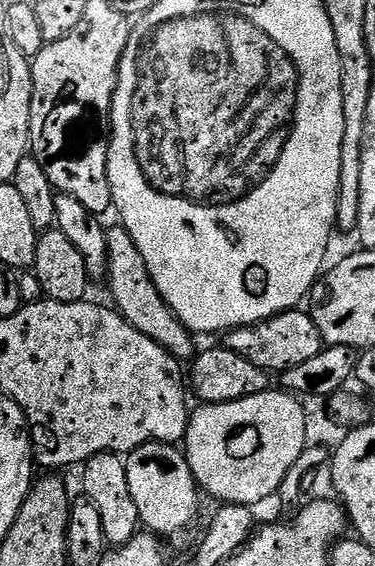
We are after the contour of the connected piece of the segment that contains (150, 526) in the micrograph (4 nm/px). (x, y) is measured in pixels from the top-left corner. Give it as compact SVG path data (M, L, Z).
M153 442L138 446L127 453L124 465L126 482L130 482L130 495L134 497L134 506L138 506L141 525L149 533L161 538L176 536L195 522L202 496L185 453L176 444Z

